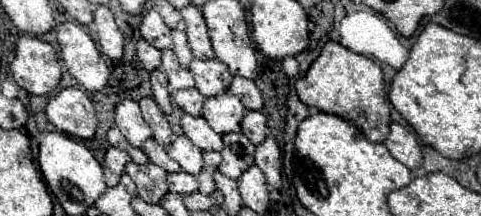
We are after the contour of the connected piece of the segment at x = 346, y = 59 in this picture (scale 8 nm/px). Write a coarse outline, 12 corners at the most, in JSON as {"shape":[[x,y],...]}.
{"shape":[[328,41],[296,81],[304,105],[386,141],[390,107],[374,59]]}

